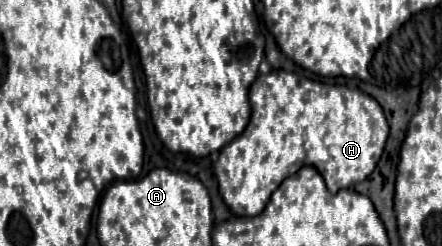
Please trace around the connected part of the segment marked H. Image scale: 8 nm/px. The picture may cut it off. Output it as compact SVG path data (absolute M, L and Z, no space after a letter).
M285 70L259 74L249 88L249 102L253 108L249 126L241 136L237 136L219 152L219 160L215 162L219 192L225 204L237 216L251 218L255 214L261 214L263 206L267 206L271 194L279 188L279 184L287 176L299 172L303 166L317 168L331 194L337 194L343 188L363 182L377 166L389 136L389 124L385 120L383 108L377 104L375 98L359 90L351 90L347 86L321 84Z

